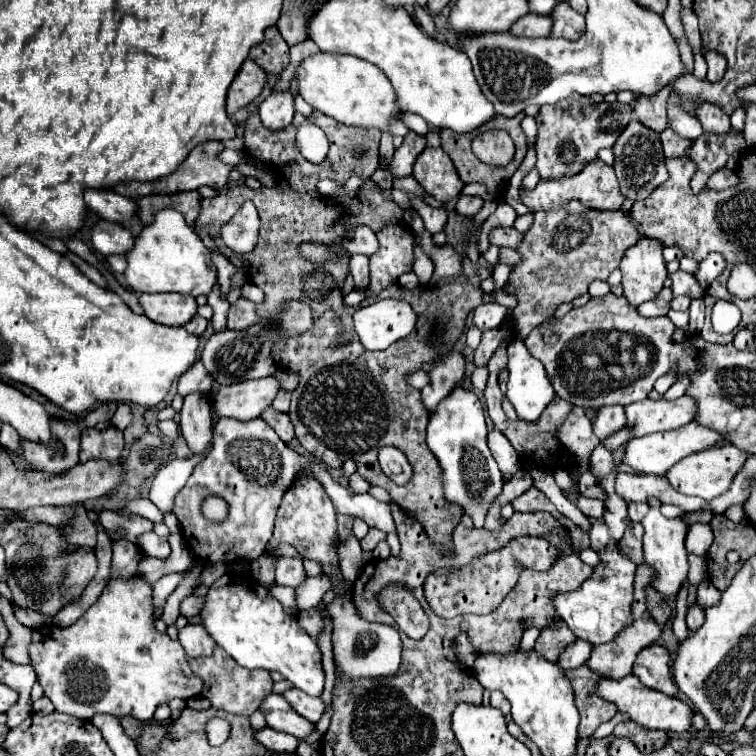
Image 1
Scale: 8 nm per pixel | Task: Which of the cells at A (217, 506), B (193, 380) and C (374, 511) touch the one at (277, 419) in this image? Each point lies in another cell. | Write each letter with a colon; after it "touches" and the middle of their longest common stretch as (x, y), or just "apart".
A: apart
B: apart
C: touches (274, 430)

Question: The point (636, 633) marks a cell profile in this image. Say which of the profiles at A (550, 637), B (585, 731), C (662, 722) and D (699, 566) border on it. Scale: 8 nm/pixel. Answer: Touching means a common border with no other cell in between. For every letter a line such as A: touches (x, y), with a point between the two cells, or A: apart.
A: apart
B: touches (596, 670)
C: touches (618, 678)
D: apart

